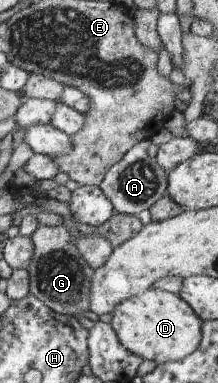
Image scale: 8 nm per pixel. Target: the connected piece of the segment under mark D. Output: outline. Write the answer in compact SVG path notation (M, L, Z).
M156 286L142 295L120 302L112 313L109 324L123 348L143 360L168 363L187 358L201 342L202 320L179 295Z

